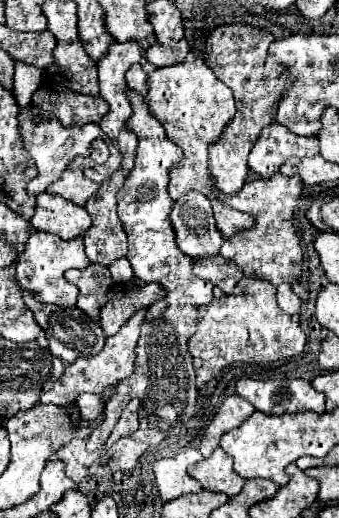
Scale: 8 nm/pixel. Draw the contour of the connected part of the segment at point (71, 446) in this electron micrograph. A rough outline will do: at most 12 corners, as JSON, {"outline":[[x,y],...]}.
{"outline":[[75,438],[49,458],[65,464],[77,484],[107,452],[87,452],[87,438]]}

